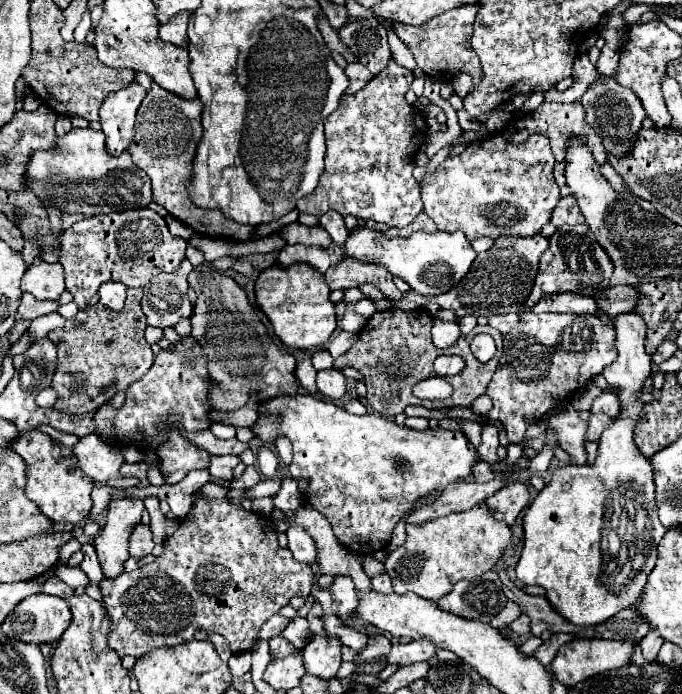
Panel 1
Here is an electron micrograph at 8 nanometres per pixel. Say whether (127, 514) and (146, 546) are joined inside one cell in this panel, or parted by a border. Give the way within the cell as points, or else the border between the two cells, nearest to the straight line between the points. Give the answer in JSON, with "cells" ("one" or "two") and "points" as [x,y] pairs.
{"cells":"two","points":[[130,557],[129,538],[131,537],[133,528],[141,521]]}

